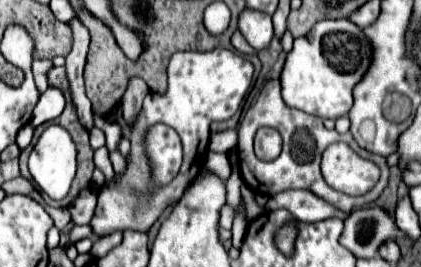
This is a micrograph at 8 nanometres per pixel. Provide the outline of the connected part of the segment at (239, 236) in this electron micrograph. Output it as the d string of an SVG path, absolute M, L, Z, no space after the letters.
M236 216L236 220L234 220L234 226L232 226L232 244L234 244L236 248L240 248L240 246L242 246L242 240L244 240L246 226L248 226L248 222L246 222L242 216Z

